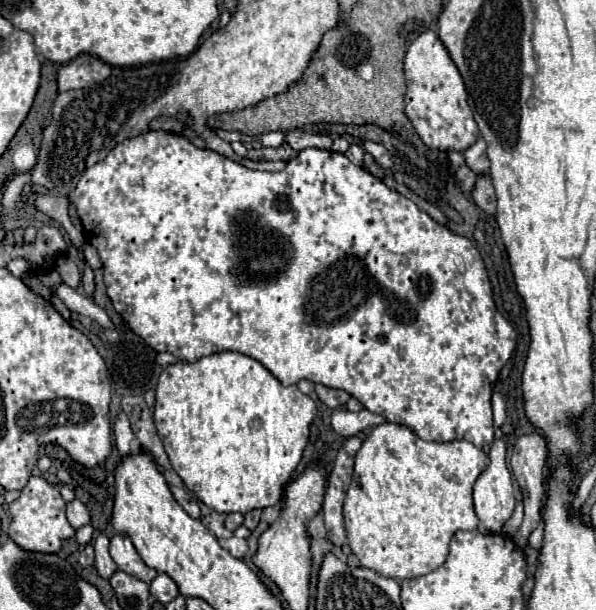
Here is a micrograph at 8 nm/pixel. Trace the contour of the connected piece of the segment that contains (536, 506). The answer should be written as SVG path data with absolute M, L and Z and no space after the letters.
M533 432L533 434L523 434L517 438L517 442L513 444L513 454L511 454L511 468L517 476L517 482L523 490L523 506L525 506L525 518L523 518L523 524L521 528L515 532L513 540L519 548L525 548L527 546L527 540L529 540L529 534L535 530L537 522L541 520L541 506L543 506L543 496L545 496L545 488L543 488L543 466L545 466L545 460L547 460L547 442L541 434Z

